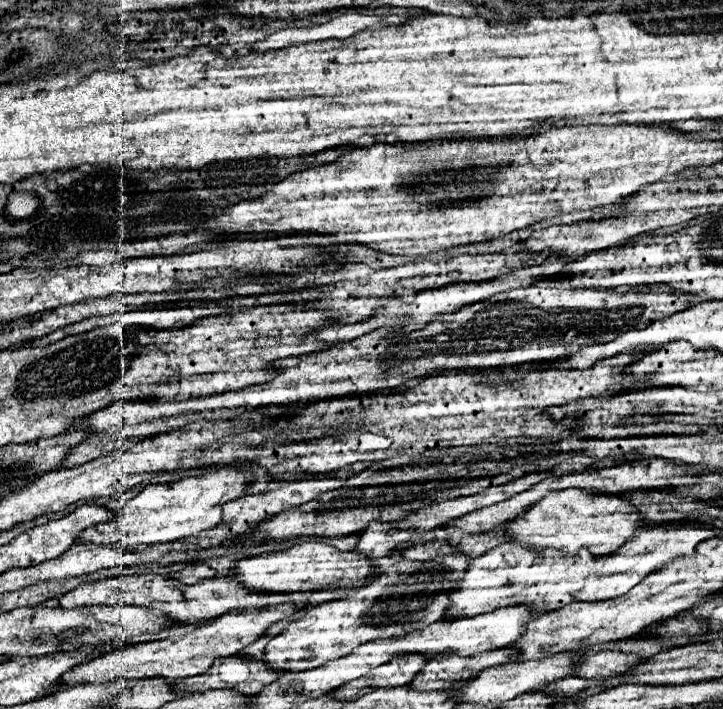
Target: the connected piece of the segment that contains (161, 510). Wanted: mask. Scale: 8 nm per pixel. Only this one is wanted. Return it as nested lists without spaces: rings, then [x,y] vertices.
[[[224,467],[218,471],[208,471],[198,477],[184,477],[178,485],[150,485],[130,499],[120,511],[118,517],[110,523],[96,523],[78,535],[78,543],[122,543],[128,547],[136,545],[156,545],[164,541],[176,541],[190,535],[196,535],[204,529],[212,529],[220,523],[222,505],[244,495],[244,487],[252,477],[244,471]]]

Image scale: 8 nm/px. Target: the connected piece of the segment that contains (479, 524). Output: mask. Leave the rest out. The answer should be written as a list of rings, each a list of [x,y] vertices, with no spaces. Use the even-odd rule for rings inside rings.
[[[540,485],[538,489],[528,489],[524,493],[518,493],[514,497],[510,497],[506,503],[496,503],[490,507],[484,507],[480,511],[474,511],[470,515],[464,515],[460,519],[456,519],[452,525],[458,525],[462,531],[466,533],[484,533],[484,531],[492,531],[498,525],[516,519],[528,505],[532,505],[540,495],[544,495],[548,489],[544,489],[546,485]]]

